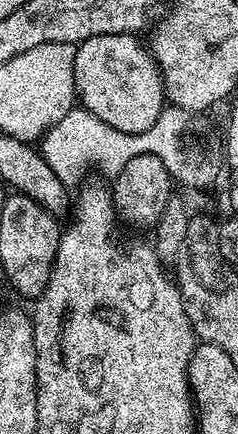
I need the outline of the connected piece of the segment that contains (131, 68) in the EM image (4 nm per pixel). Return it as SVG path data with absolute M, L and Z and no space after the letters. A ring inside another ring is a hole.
M130 33L91 36L75 50L74 85L80 104L123 132L139 133L151 128L167 103L159 65L139 39Z

